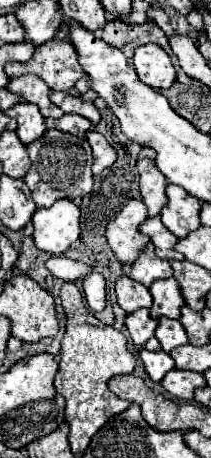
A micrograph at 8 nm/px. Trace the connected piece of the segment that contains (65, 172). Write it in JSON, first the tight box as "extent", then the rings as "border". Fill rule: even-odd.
{"extent":[23,129,93,207],"border":[[[47,129],[43,137],[27,145],[27,153],[31,159],[31,169],[23,177],[25,185],[29,185],[33,201],[37,207],[51,207],[57,199],[77,201],[91,193],[93,175],[91,175],[91,147],[85,137],[77,137],[71,133],[61,133],[57,129]]]}

